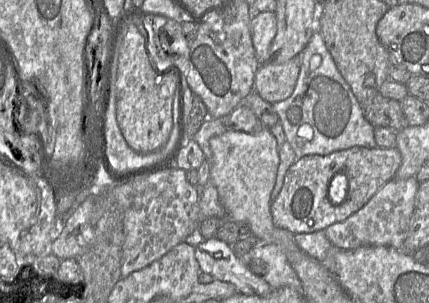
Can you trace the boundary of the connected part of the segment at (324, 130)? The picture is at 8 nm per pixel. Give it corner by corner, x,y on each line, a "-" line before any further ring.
315,31
302,51
302,62
292,95
272,104
283,126
287,142
298,158
328,155
359,146
378,147
374,128
363,115
363,109
345,81
327,49
320,31

